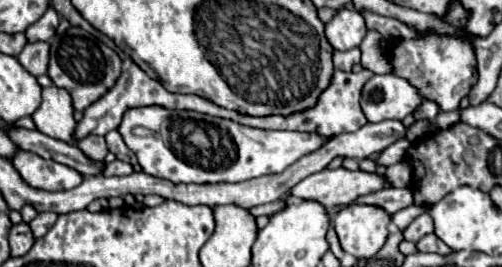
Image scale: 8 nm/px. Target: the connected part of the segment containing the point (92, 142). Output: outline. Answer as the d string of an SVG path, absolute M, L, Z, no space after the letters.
M89 135L89 137L81 139L81 141L77 143L77 147L79 147L89 159L95 159L95 161L103 161L105 155L107 155L105 139L103 139L103 137L97 137L97 135Z

